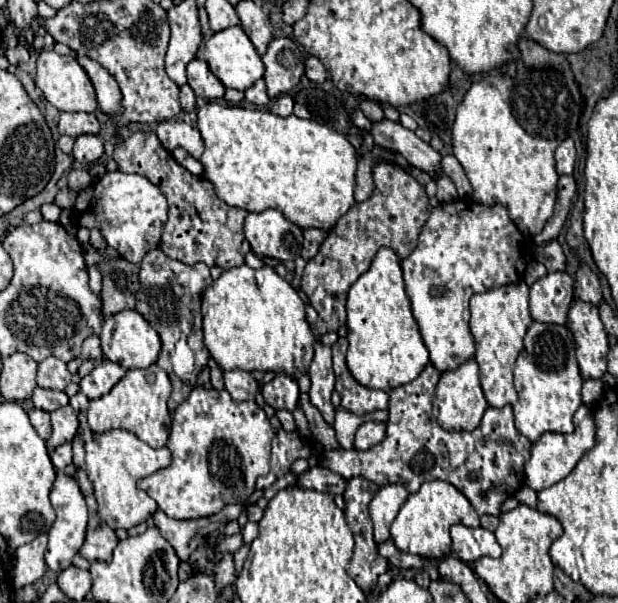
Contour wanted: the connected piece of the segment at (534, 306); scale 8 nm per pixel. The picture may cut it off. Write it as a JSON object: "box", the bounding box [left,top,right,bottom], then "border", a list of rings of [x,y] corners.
{"box":[530,273,574,325],"border":[[[548,273],[530,287],[530,313],[534,321],[562,325],[574,299],[574,281],[568,273]]]}

